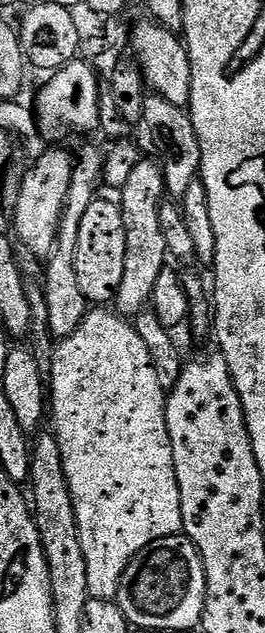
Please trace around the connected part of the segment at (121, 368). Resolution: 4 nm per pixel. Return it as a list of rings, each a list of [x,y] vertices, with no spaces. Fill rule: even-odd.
[[[107,307],[92,308],[77,327],[77,331],[73,331],[73,335],[62,338],[56,344],[52,361],[52,377],[49,382],[49,421],[55,424],[53,432],[61,447],[63,470],[75,508],[81,551],[85,551],[85,576],[89,579],[89,598],[92,601],[115,601],[119,596],[121,575],[125,567],[129,567],[133,558],[145,547],[149,547],[149,543],[183,533],[181,495],[177,487],[177,475],[173,463],[173,447],[165,423],[165,386],[159,382],[157,371],[151,366],[149,347],[145,347],[141,335],[137,335],[134,324],[128,318]]]

